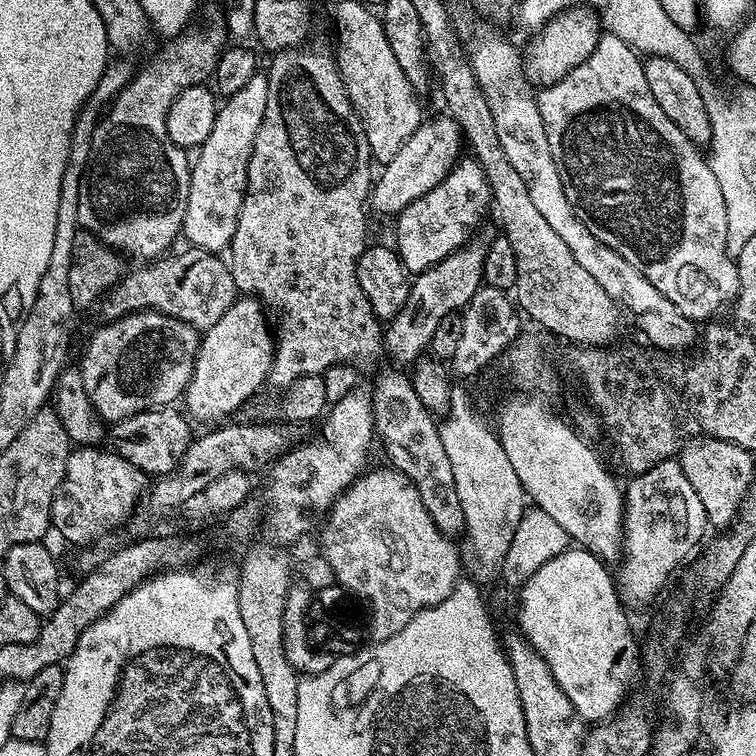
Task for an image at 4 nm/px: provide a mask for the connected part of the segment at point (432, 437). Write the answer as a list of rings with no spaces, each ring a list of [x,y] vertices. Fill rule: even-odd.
[[[384,372],[376,380],[376,388],[372,392],[372,409],[376,419],[375,431],[384,439],[384,448],[388,451],[391,467],[410,478],[410,482],[418,490],[430,518],[446,536],[455,537],[456,532],[465,531],[462,502],[458,502],[458,490],[454,486],[454,470],[450,470],[450,457],[446,454],[446,446],[442,446],[440,424],[432,411],[422,404],[412,387],[411,379],[400,372]]]

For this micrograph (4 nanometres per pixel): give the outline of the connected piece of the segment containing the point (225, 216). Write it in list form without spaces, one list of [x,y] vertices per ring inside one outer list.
[[[258,70],[246,82],[246,86],[217,107],[214,130],[210,130],[210,138],[200,145],[201,157],[191,168],[190,194],[182,236],[192,243],[189,245],[193,249],[220,254],[231,245],[248,185],[248,163],[252,157],[252,147],[264,121],[268,99],[270,86],[267,75]]]

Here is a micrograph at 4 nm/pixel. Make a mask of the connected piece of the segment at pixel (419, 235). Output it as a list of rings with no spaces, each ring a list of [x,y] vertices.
[[[461,158],[434,190],[422,194],[410,206],[406,206],[395,217],[396,241],[394,247],[400,260],[409,273],[419,274],[427,268],[433,268],[442,258],[454,254],[459,248],[469,243],[472,231],[480,224],[487,209],[492,203],[492,190],[488,178],[479,160]]]

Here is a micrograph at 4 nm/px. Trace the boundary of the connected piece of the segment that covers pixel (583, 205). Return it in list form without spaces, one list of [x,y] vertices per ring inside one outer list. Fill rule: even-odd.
[[[611,34],[601,35],[596,49],[581,64],[575,64],[561,80],[549,83],[539,89],[538,99],[540,113],[550,138],[554,162],[558,166],[558,174],[562,178],[562,186],[566,190],[566,198],[570,198],[570,206],[577,218],[584,223],[586,230],[590,230],[590,234],[594,234],[594,238],[598,238],[598,242],[610,246],[622,258],[626,258],[626,262],[630,262],[630,266],[634,266],[634,270],[638,270],[638,274],[642,274],[650,282],[654,282],[654,286],[658,290],[662,290],[662,294],[666,294],[666,298],[670,298],[670,302],[674,302],[674,306],[678,306],[678,310],[682,310],[682,314],[686,318],[690,318],[694,322],[701,322],[700,320],[708,322],[715,317],[712,315],[723,304],[724,307],[731,305],[738,294],[738,270],[734,256],[728,252],[727,248],[726,205],[725,199],[722,198],[721,187],[711,170],[705,153],[697,145],[692,144],[690,138],[686,138],[686,134],[682,134],[682,130],[678,130],[678,126],[674,126],[674,122],[670,122],[670,118],[666,118],[662,106],[658,106],[658,102],[650,90],[650,85],[646,82],[644,60],[637,52],[629,44],[622,42],[622,38]]]

